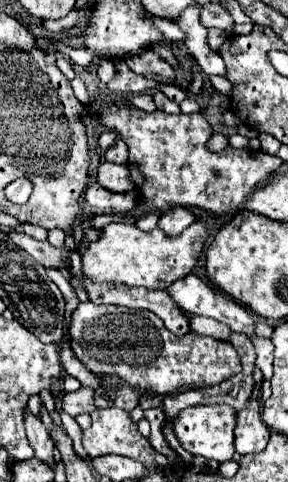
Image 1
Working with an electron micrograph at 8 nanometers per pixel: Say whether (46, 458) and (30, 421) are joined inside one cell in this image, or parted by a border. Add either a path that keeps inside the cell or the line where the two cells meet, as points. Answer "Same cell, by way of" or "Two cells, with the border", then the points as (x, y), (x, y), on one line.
Same cell, by way of (40, 438)

